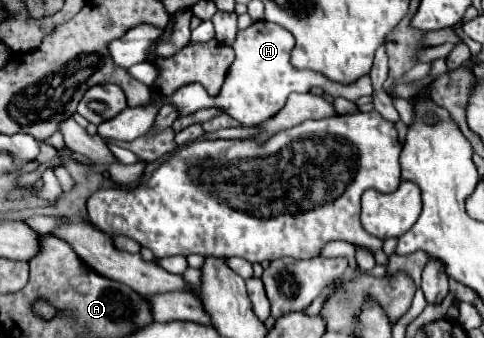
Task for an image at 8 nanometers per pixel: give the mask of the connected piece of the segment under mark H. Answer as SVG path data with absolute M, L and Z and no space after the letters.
M255 21L247 29L237 33L237 39L233 43L235 49L235 61L231 63L225 83L221 87L219 97L204 97L204 87L199 83L189 83L187 87L181 87L167 99L167 95L159 95L165 103L175 103L179 107L179 115L191 115L193 111L201 107L221 107L227 115L237 119L241 125L259 125L271 115L279 111L279 107L285 105L287 97L291 93L305 93L311 87L323 87L325 93L333 97L345 97L351 101L357 101L363 95L372 95L373 87L369 75L361 77L355 83L341 85L335 81L329 81L325 75L319 75L315 71L297 71L291 67L291 47L293 47L293 35L269 21Z

